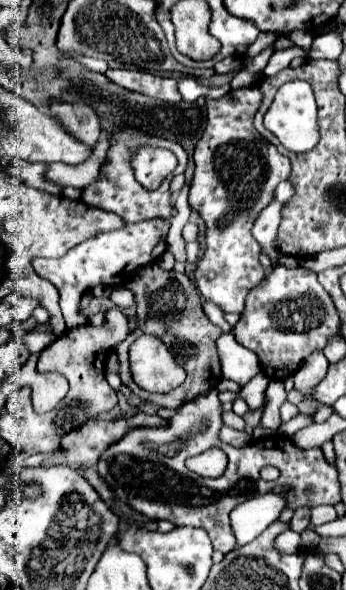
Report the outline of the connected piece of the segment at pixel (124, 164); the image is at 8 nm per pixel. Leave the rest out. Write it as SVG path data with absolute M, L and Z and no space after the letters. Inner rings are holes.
M120 125L120 131L110 137L110 151L108 151L108 161L112 161L112 169L108 169L108 173L100 173L98 181L88 185L84 191L82 191L82 201L90 207L98 207L98 209L106 209L106 211L112 211L112 213L118 213L120 217L124 217L126 223L138 223L138 221L144 221L144 219L172 219L174 215L174 205L172 205L172 193L170 193L170 181L176 173L182 173L186 169L186 161L188 161L188 155L184 153L184 149L178 145L178 143L168 143L164 139L158 139L158 137L148 137L144 133L136 133L134 129L128 129L128 127L122 127ZM142 145L148 145L148 147L166 147L170 149L176 157L178 157L178 167L168 175L168 179L164 179L164 183L150 191L150 189L144 189L136 177L134 177L134 169L132 169L132 155L138 147Z

